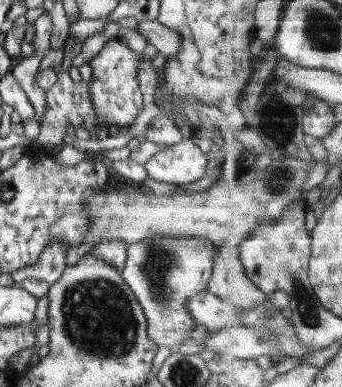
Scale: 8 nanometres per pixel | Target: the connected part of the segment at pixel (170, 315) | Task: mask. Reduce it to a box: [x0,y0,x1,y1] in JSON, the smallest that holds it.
[121,236,217,351]

